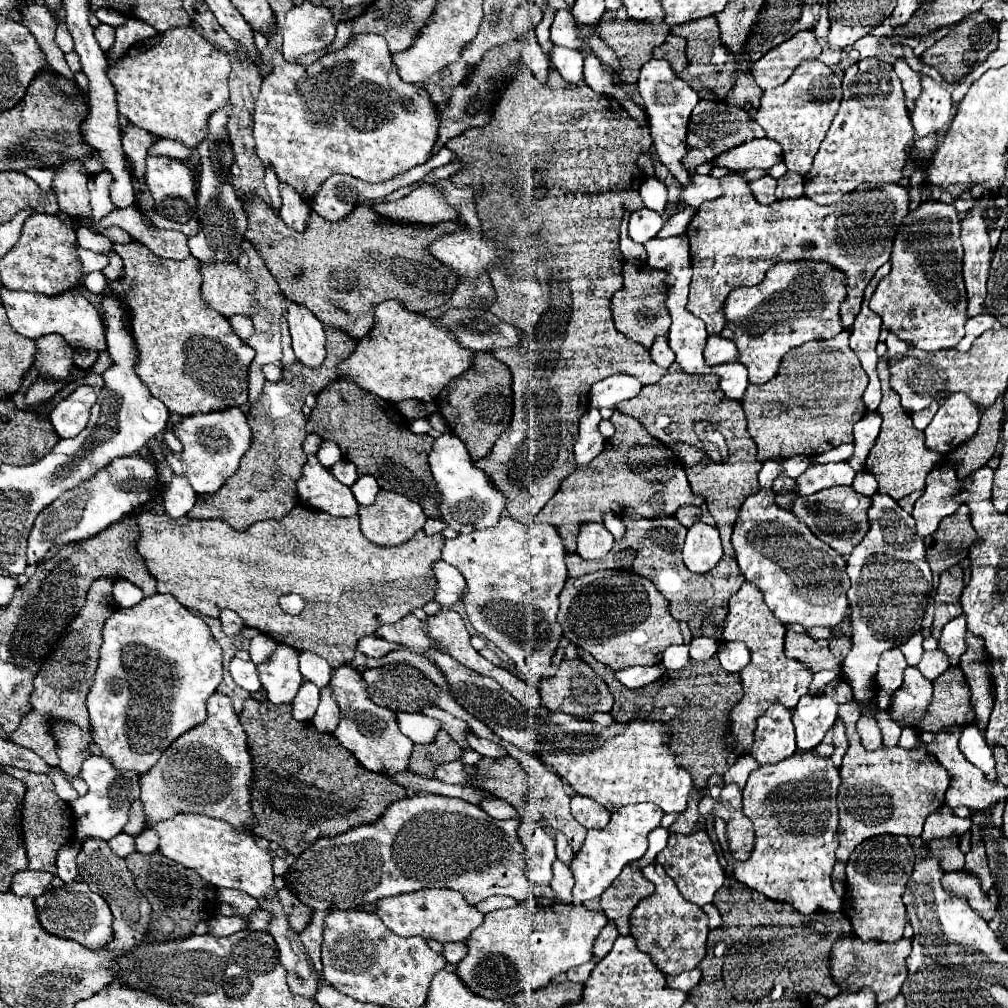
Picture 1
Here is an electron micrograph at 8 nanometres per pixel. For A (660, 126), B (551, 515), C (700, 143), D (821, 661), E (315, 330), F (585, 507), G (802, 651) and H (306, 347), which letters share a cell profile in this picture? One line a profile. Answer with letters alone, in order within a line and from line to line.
A
B F
C
D G
E H

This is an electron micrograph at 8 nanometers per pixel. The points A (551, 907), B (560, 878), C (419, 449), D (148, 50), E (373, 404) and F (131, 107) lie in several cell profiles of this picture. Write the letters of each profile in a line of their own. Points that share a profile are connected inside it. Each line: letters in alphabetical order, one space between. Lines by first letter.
A
B
C E
D F

